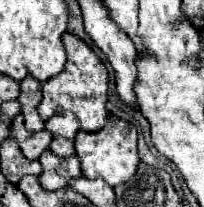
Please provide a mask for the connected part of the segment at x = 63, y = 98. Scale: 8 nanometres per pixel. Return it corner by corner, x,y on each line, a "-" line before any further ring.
69,32
63,34
63,46
65,46
65,52
67,52
67,66
63,68
63,72
59,72
51,80
43,82
43,86
41,86
43,100
39,104
39,116
43,120
49,120
53,114
71,110
79,118
81,130
95,132
95,130
103,128
105,120
109,118
109,112
105,108
105,104
107,104
107,84
109,84
107,68
81,38
77,38

